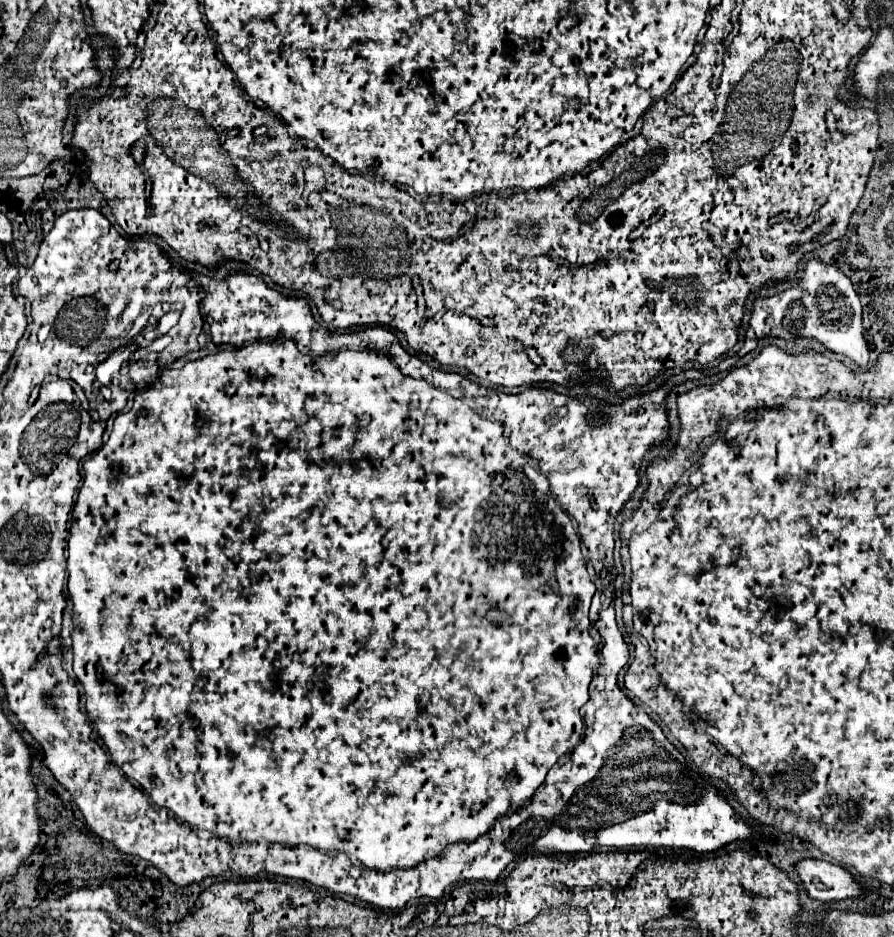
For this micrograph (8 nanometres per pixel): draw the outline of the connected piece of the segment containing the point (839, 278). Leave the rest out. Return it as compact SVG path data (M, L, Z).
M813 258L805 266L805 278L797 286L781 292L779 296L755 300L751 328L747 332L745 344L751 350L755 350L757 340L761 340L765 336L783 338L783 340L795 340L799 336L815 338L829 352L847 356L861 368L867 366L867 362L869 362L869 348L867 348L867 340L865 340L863 324L861 324L859 296L851 284L851 280L839 268L827 266L817 258Z

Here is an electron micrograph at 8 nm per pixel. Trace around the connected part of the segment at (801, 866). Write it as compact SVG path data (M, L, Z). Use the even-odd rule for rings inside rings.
M801 860L795 870L807 888L809 898L821 902L839 902L865 894L863 886L857 884L855 878L839 864L825 860Z

